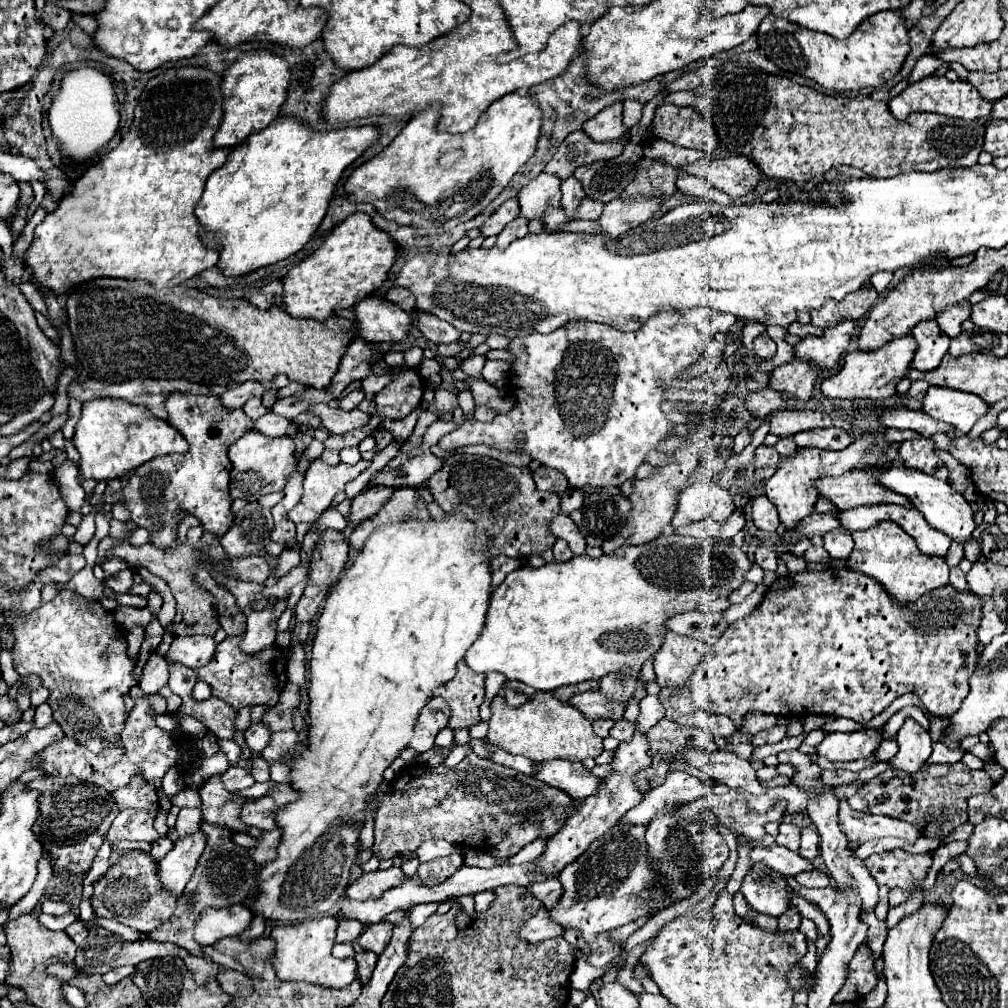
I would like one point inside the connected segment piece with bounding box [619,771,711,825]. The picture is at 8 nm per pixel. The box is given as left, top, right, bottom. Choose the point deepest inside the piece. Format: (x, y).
(679, 788)

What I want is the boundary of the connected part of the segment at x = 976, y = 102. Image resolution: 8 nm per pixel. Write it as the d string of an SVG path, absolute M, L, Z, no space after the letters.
M925 77L917 83L911 83L907 89L903 89L899 95L889 99L889 109L895 119L905 119L913 111L927 111L927 113L941 113L947 117L959 117L959 119L975 119L981 115L991 113L989 101L985 101L973 85L967 81L949 81L947 77Z

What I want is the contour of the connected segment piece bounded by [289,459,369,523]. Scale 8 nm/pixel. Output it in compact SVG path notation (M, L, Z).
M319 459L307 469L305 475L305 491L301 501L289 511L289 519L293 523L313 523L325 509L331 507L333 497L345 489L349 481L353 481L363 469L369 467L369 461L359 461L355 465L339 463L339 465L325 465Z

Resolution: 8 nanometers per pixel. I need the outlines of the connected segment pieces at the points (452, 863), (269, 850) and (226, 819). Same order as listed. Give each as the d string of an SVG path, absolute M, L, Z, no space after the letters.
M453 853L453 855L447 855L447 857L437 857L433 861L421 863L419 869L417 869L417 875L421 877L423 883L435 885L437 881L443 881L445 877L449 877L461 865L463 865L463 855Z
M275 829L275 831L269 831L265 833L263 837L259 837L259 845L255 849L251 849L251 857L259 863L259 865L265 865L265 863L271 863L275 857L277 857L277 847L281 843L281 829Z
M221 775L205 779L198 792L203 801L201 811L205 823L229 827L235 833L247 833L249 825L241 821L241 809L245 803L251 803L253 799L245 799L233 791L227 791L221 781Z

